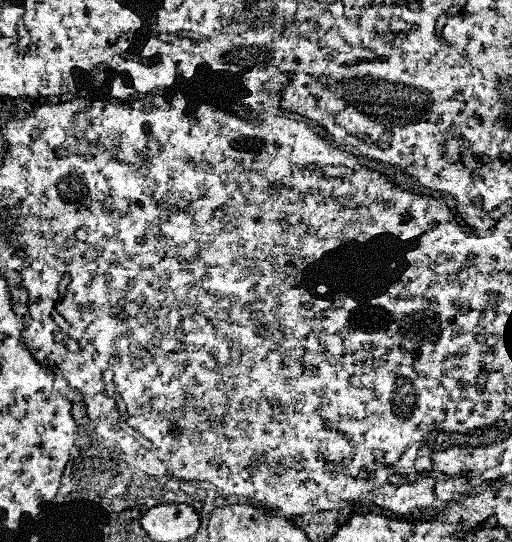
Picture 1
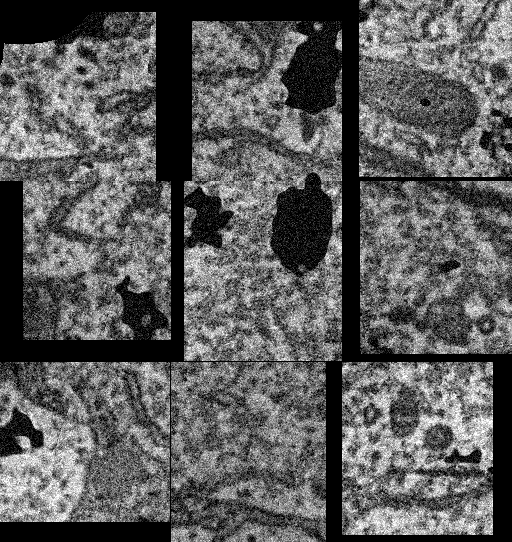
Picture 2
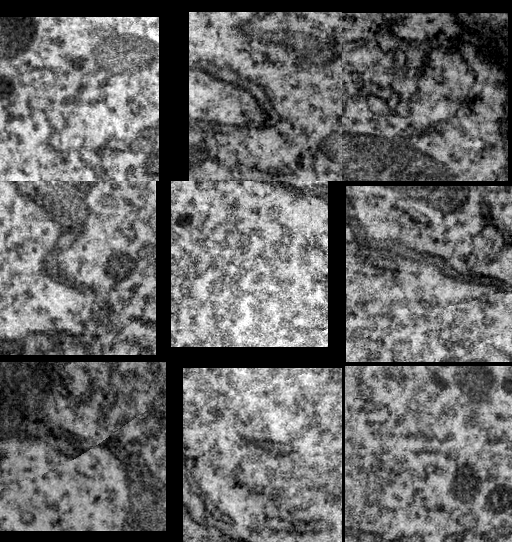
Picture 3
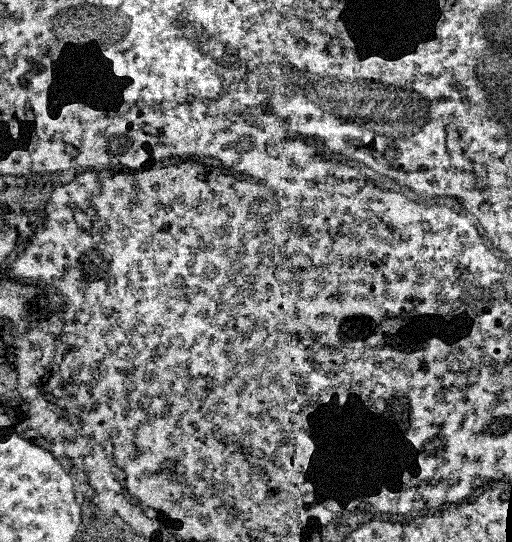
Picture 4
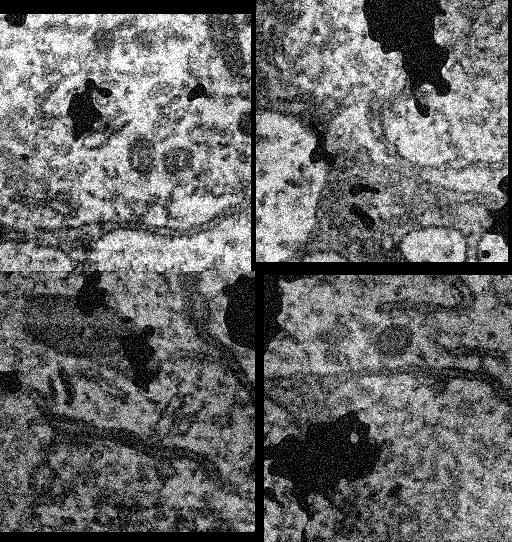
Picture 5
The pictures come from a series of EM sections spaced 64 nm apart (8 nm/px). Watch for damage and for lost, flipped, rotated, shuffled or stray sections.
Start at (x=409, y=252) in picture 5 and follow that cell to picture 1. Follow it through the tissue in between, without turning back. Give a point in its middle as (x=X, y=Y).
(x=173, y=523)

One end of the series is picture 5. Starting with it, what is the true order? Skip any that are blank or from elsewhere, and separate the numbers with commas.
5, 3, 2, 4, 1

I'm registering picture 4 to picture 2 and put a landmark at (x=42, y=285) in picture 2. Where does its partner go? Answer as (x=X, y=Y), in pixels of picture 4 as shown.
(x=3, y=330)

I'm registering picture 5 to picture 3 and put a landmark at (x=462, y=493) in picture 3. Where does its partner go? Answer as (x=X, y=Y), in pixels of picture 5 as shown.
(x=136, y=158)

